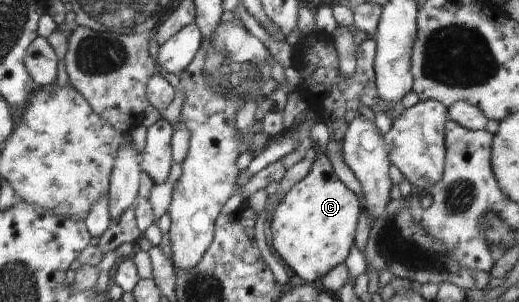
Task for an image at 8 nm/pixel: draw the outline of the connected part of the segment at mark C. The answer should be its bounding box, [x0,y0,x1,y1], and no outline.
[271,146,362,283]

